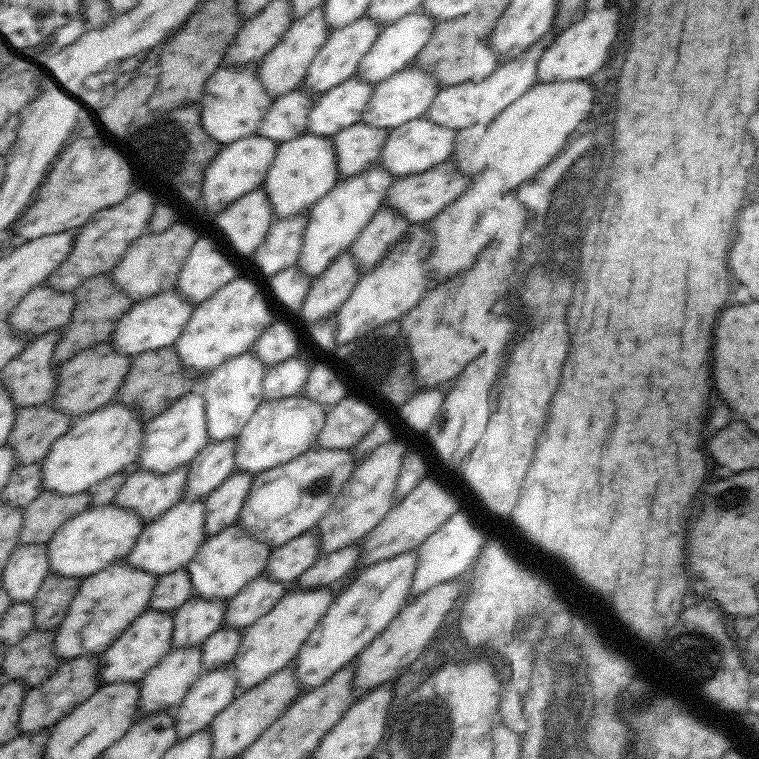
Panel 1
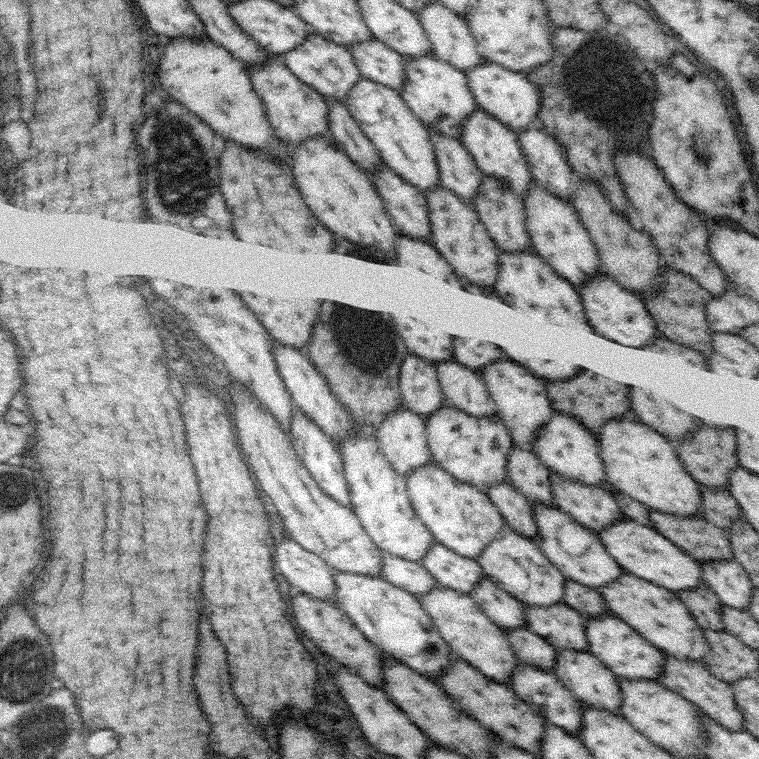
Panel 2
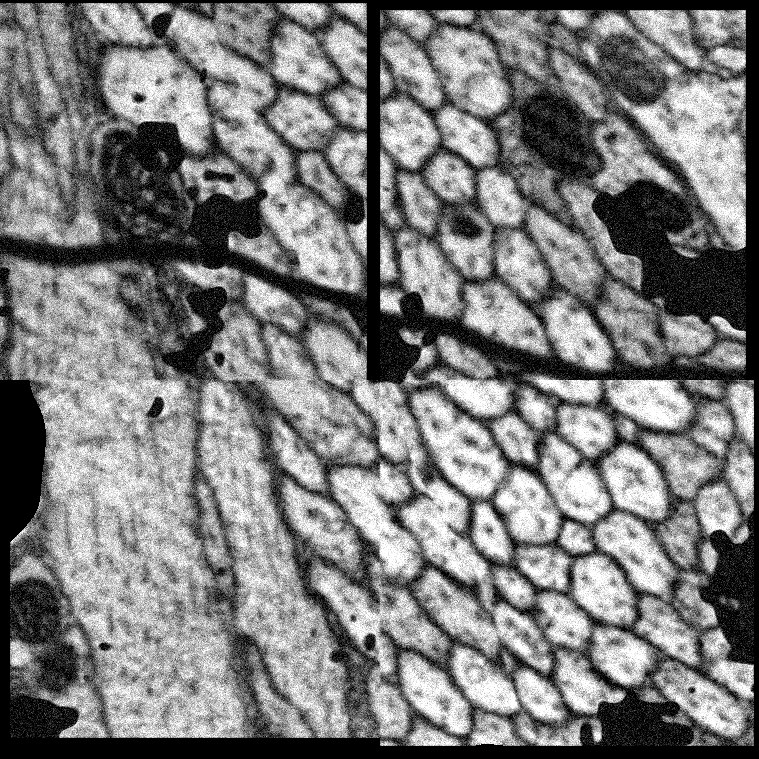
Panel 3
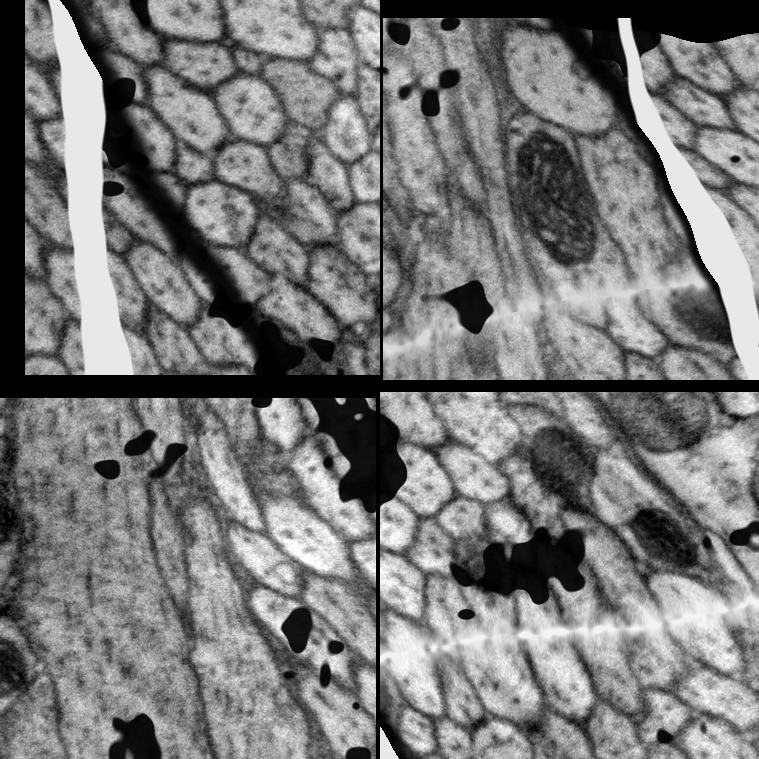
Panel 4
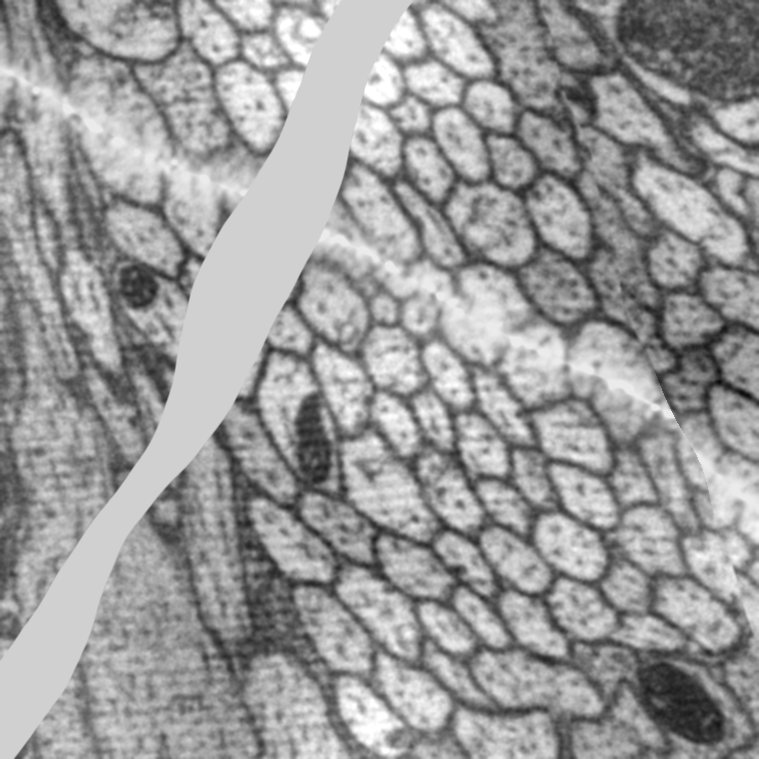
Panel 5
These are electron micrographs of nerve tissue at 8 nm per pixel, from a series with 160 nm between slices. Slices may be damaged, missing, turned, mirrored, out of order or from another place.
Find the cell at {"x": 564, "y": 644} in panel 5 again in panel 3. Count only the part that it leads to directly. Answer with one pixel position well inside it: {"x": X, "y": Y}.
{"x": 584, "y": 691}

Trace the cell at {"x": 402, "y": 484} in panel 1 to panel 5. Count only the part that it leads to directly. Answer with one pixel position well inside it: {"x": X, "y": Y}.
{"x": 280, "y": 325}

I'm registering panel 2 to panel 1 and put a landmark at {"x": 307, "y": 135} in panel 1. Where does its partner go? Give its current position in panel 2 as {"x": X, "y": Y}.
{"x": 446, "y": 77}

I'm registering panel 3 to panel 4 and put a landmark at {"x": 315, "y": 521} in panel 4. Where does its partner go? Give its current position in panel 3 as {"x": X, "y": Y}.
{"x": 354, "y": 447}

